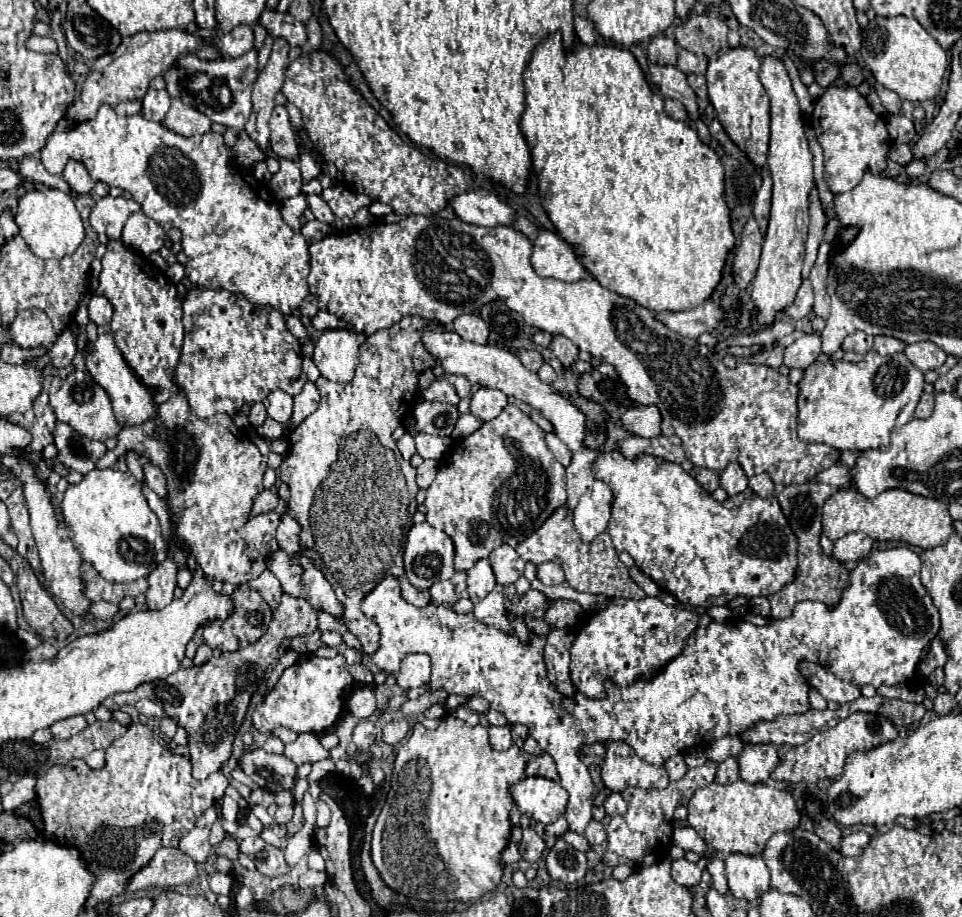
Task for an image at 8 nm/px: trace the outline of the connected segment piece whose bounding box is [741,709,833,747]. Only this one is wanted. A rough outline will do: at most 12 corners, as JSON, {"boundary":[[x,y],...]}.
{"boundary":[[833,711],[779,715],[741,733],[743,743],[801,745]]}

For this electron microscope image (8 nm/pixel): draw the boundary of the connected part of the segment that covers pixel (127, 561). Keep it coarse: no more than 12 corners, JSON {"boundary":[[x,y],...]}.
{"boundary":[[89,471],[61,511],[105,581],[145,577],[167,555],[129,471]]}

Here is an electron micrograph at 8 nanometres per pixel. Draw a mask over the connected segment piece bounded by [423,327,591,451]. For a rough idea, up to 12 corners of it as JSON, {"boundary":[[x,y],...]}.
{"boundary":[[455,331],[423,343],[451,375],[519,397],[583,449],[587,417],[509,351]]}

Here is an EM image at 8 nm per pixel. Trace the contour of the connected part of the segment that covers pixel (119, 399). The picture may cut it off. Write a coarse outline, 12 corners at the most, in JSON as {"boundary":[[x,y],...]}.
{"boundary":[[113,335],[87,349],[91,377],[121,427],[155,417],[153,389],[125,363]]}

